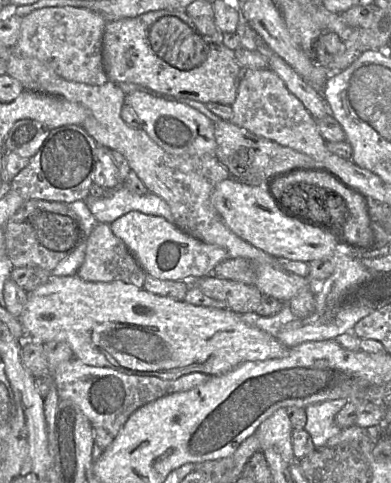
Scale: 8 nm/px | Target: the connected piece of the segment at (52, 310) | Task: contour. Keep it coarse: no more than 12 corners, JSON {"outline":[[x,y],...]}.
{"outline":[[51,277],[20,322],[168,380],[291,349],[228,308]]}

